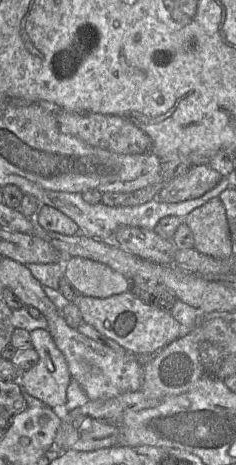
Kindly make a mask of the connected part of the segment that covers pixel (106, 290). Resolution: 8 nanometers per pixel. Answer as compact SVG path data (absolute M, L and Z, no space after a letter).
M72 257L66 260L65 277L87 297L109 298L131 288L131 282L125 276L88 258Z

